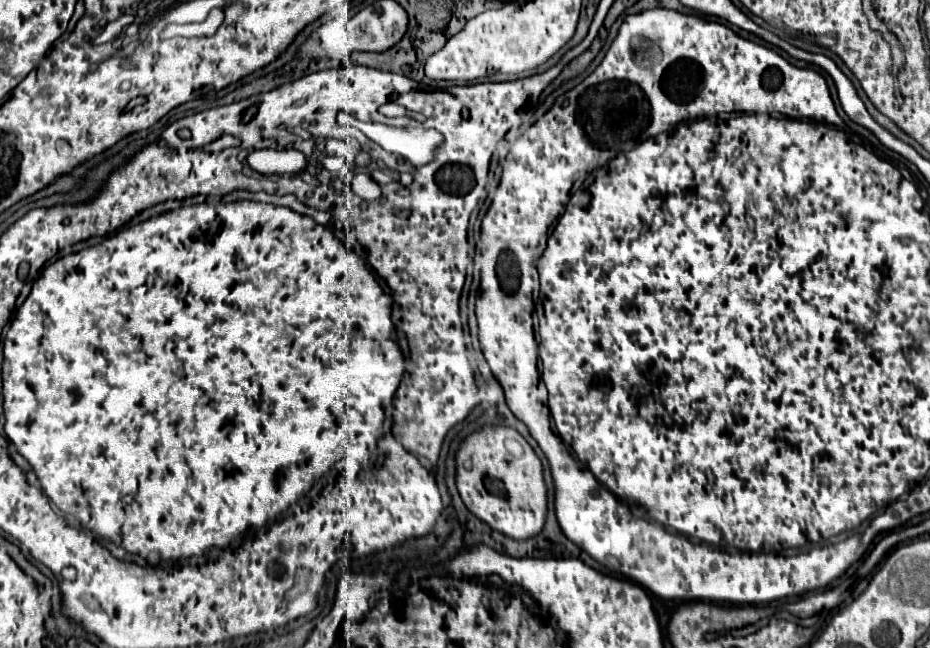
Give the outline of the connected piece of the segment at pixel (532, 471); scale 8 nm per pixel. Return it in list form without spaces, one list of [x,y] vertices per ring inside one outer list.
[[[483,426],[471,432],[455,452],[455,468],[455,484],[465,506],[493,530],[515,540],[533,538],[543,530],[547,488],[541,460],[515,428]]]

